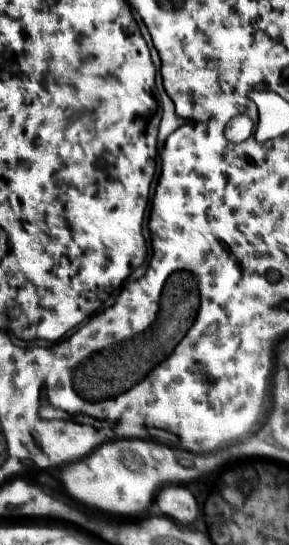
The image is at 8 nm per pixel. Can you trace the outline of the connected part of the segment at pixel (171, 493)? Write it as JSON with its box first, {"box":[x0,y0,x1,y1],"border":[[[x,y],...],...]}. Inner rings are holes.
{"box":[157,486,199,524],"border":[[[165,486],[157,496],[159,510],[177,520],[179,524],[191,524],[199,512],[195,496],[185,486]]]}

